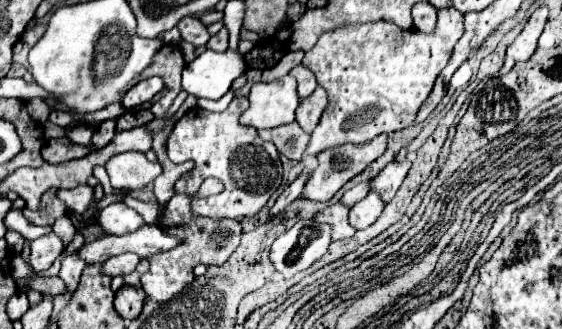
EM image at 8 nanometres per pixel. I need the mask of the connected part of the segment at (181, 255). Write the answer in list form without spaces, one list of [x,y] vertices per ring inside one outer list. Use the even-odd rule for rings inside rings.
[[[176,192],[172,196],[172,200],[166,202],[166,206],[162,210],[162,218],[158,222],[160,230],[170,234],[170,236],[176,236],[180,240],[180,244],[176,248],[172,248],[172,250],[148,256],[150,268],[142,276],[142,288],[148,294],[148,298],[154,300],[154,302],[168,302],[170,298],[180,294],[186,286],[190,286],[194,282],[192,268],[196,264],[220,266],[230,258],[230,254],[240,244],[240,236],[242,236],[240,220],[196,216],[192,212],[192,208],[190,208],[190,202],[192,202],[192,196]]]

